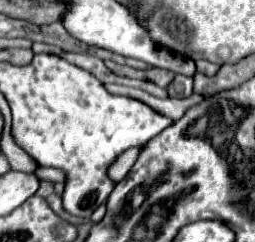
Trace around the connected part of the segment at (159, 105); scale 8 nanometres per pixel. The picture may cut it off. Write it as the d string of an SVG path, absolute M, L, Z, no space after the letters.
M108 84L106 90L108 90L110 94L132 96L132 98L144 102L146 106L154 108L154 112L158 112L158 114L170 118L172 122L180 120L180 118L186 114L188 108L196 106L196 96L198 96L198 94L192 94L192 96L188 96L188 98L166 98L166 100L160 100L160 98L148 94L148 92L142 92L142 90L136 90L136 88L128 88L128 86L116 86L116 84Z

